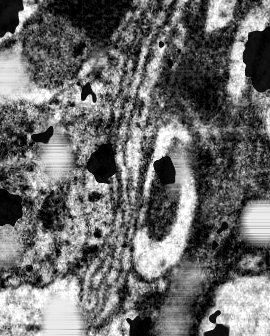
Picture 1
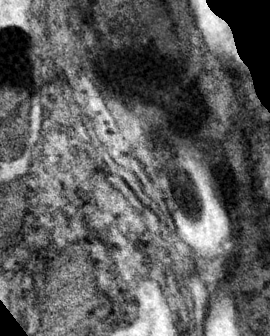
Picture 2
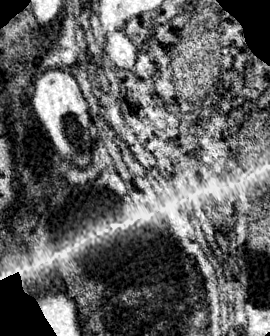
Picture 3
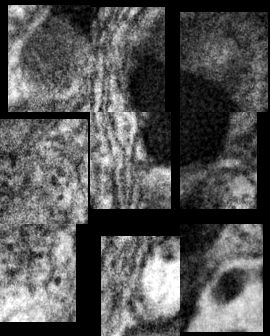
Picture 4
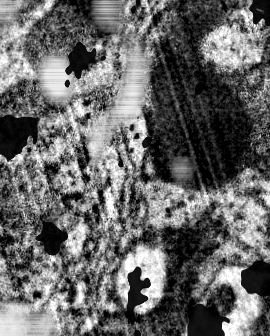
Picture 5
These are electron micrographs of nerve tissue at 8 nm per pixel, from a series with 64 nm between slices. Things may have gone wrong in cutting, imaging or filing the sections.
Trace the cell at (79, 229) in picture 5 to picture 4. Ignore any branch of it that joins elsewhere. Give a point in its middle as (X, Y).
(63, 245)

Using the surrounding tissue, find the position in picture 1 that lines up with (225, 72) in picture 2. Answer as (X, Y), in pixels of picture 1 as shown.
(265, 147)

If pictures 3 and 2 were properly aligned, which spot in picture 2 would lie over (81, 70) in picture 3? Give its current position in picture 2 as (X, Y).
(185, 269)

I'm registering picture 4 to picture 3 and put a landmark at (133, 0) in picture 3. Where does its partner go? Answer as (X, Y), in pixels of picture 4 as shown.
(26, 297)

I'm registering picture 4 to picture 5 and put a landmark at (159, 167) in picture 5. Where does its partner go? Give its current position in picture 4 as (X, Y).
(149, 150)

